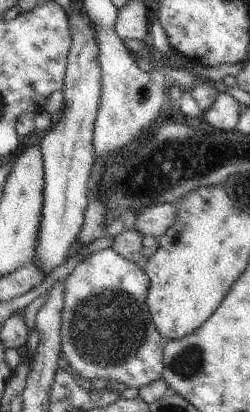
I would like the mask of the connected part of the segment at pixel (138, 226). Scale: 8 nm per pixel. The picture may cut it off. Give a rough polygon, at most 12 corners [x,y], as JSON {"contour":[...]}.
{"contour":[[170,202],[145,207],[134,229],[159,238],[172,225],[176,212]]}

